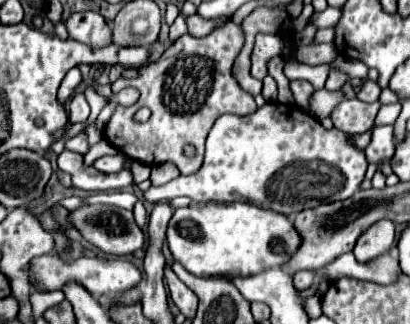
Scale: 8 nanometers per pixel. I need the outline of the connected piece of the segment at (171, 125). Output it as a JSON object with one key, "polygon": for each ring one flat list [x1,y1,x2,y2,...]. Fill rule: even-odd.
{"polygon":[[226,23,224,27,202,39,184,33,166,49,166,53,162,53,160,59,138,67,138,77,118,79,116,83,112,83,112,93,122,91,124,87,136,87,140,91,140,99,132,107,116,105,110,121,104,127,104,139,134,161,146,165,174,163,182,175,196,173,202,165,204,141,214,121,224,113,250,115,258,109,254,97,242,91,232,77,232,65,242,45,244,33,236,23],[180,89,184,89,184,95,178,95],[164,93,168,105,164,101],[140,107,148,107,152,111,152,117,144,125,132,121,132,115],[186,143,196,147,196,157,188,159,182,155]]}

